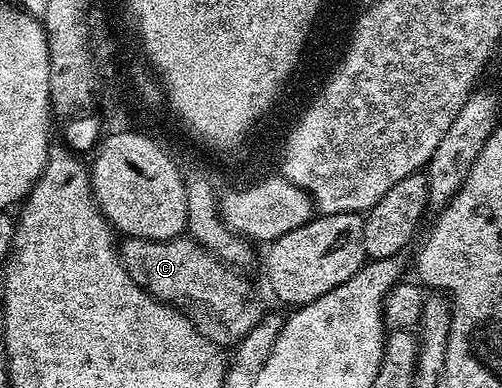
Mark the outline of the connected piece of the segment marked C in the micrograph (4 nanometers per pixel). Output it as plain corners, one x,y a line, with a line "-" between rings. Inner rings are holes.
191,236
170,240
125,237
123,241
118,246
121,262
128,269
134,284
141,286
157,302
175,304
180,308
187,307
187,302
193,302
209,310
232,340
243,338
250,328
254,328
254,324
258,324
258,320
264,318
266,307
255,284
244,275
247,273
225,266

